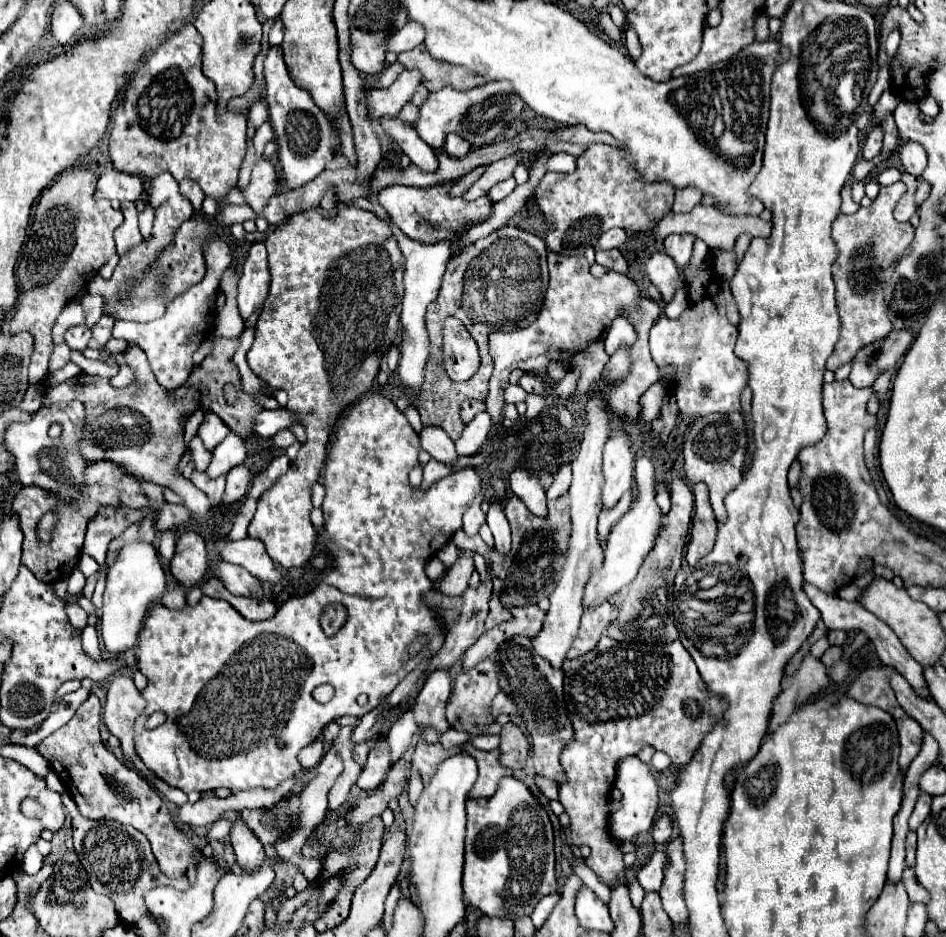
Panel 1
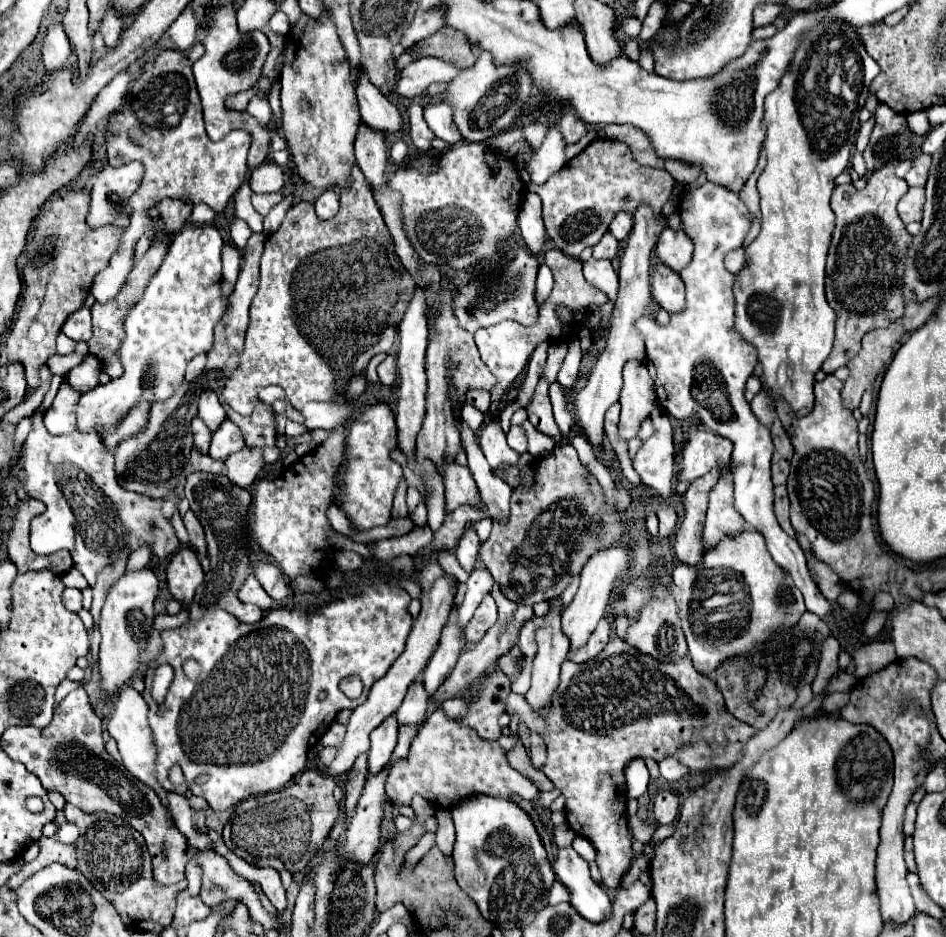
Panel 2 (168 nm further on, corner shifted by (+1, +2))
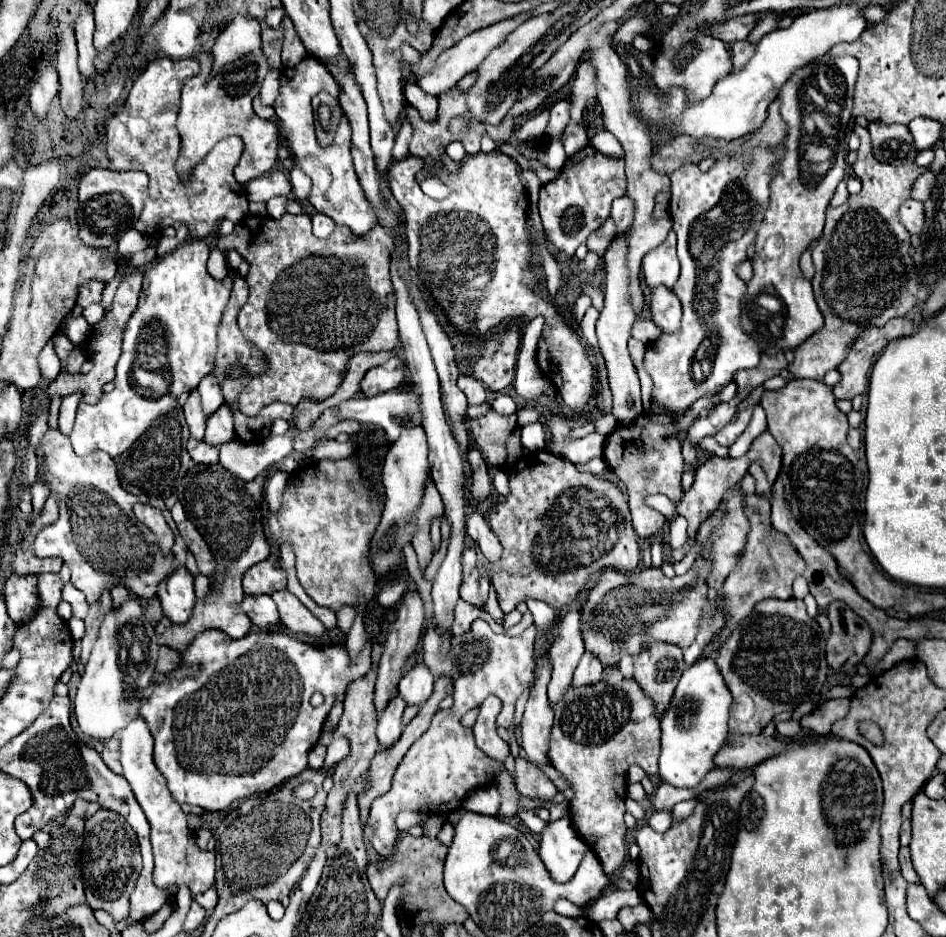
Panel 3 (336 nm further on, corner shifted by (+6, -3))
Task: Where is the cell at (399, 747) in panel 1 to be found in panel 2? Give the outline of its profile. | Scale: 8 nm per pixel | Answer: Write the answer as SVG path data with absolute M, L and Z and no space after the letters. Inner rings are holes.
M414 682L408 688L408 694L402 702L402 706L398 708L398 722L400 724L422 724L422 720L426 718L426 710L428 710L428 692L424 690L422 682Z

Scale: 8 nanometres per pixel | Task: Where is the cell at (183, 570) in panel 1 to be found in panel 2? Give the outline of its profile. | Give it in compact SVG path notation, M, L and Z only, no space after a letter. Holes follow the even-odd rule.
M180 548L168 568L166 568L166 584L170 594L182 604L182 606L190 606L196 588L202 584L204 580L204 572L202 566L194 554L194 550L190 548Z

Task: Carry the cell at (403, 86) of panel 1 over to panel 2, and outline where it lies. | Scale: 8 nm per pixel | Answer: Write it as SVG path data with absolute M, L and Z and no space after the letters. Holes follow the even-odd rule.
M420 58L414 60L410 66L406 66L398 74L396 82L396 94L404 98L414 98L422 94L430 84L434 82L450 82L460 74L462 68L456 64L450 64L442 58Z

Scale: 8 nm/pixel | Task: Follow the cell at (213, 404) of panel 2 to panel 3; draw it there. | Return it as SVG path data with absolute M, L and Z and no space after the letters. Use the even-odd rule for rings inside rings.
M207 375L199 385L197 385L199 397L201 397L201 405L203 405L203 413L205 417L213 415L213 411L217 411L217 407L223 405L223 397L221 397L221 389L217 385L215 375Z

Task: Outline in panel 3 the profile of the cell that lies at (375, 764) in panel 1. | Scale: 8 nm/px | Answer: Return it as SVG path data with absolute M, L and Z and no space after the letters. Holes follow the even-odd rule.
M397 695L395 699L389 701L387 709L379 717L377 739L379 739L379 747L381 749L389 749L401 737L401 731L403 731L401 715L403 715L403 711L405 711L405 703L403 703L401 695Z

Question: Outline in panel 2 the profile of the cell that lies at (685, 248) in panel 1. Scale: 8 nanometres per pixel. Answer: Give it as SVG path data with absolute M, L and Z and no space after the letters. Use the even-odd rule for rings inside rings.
M666 228L660 234L658 246L656 246L656 256L668 268L672 268L674 272L680 272L682 268L686 268L690 264L692 248L694 248L694 244L682 234L682 230Z

